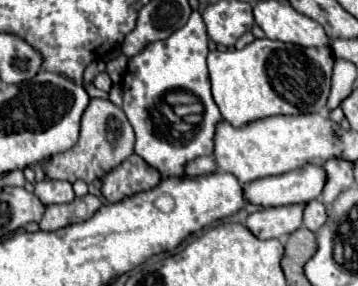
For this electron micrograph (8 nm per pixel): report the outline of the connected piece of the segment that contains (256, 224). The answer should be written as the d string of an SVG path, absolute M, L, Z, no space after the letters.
M302 204L264 208L246 218L246 228L260 240L280 238L302 226Z

